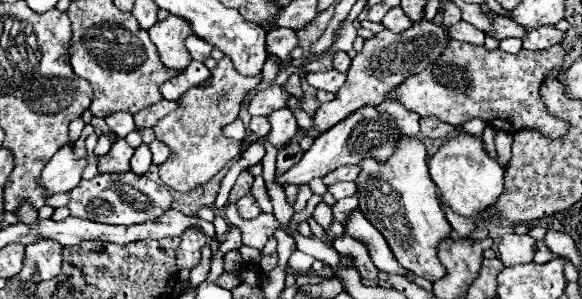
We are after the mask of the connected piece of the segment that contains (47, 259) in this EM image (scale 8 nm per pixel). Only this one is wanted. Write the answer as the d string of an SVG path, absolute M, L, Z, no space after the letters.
M39 241L37 245L27 245L25 263L19 273L23 281L49 281L61 271L61 245L57 241Z

